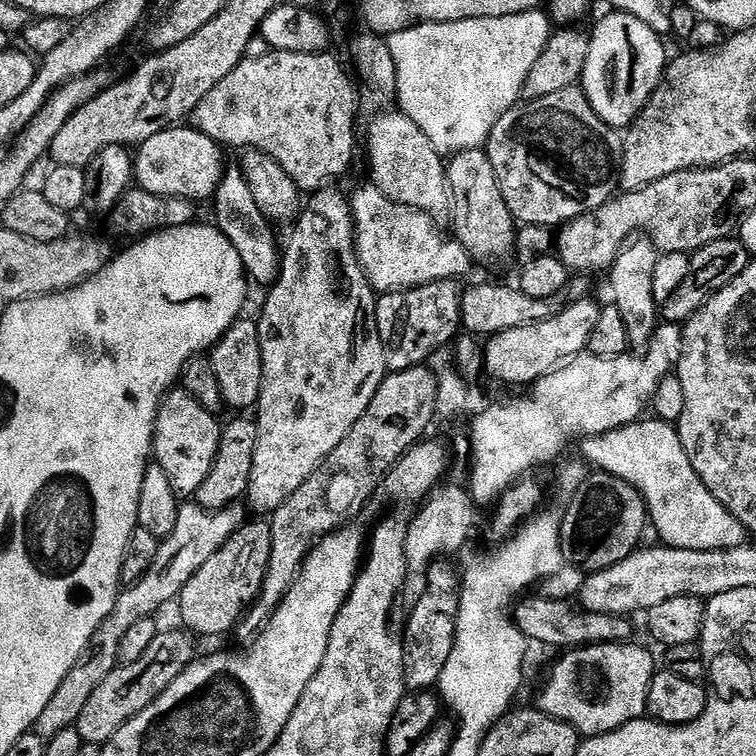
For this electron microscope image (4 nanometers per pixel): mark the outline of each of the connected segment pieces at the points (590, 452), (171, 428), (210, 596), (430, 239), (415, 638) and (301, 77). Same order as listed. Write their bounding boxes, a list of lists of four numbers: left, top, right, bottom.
[[583,418,746,550],[152,390,222,497],[178,523,272,637],[350,186,470,293],[404,558,461,690],[194,50,357,194]]

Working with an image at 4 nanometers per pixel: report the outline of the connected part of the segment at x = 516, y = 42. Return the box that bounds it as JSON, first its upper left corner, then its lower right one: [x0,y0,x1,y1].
[387,12,554,154]

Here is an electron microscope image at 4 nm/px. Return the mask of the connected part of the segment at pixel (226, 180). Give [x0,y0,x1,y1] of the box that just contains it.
[214,165,282,288]

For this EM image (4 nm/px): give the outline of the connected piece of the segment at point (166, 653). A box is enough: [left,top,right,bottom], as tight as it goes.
[74,631,193,744]

